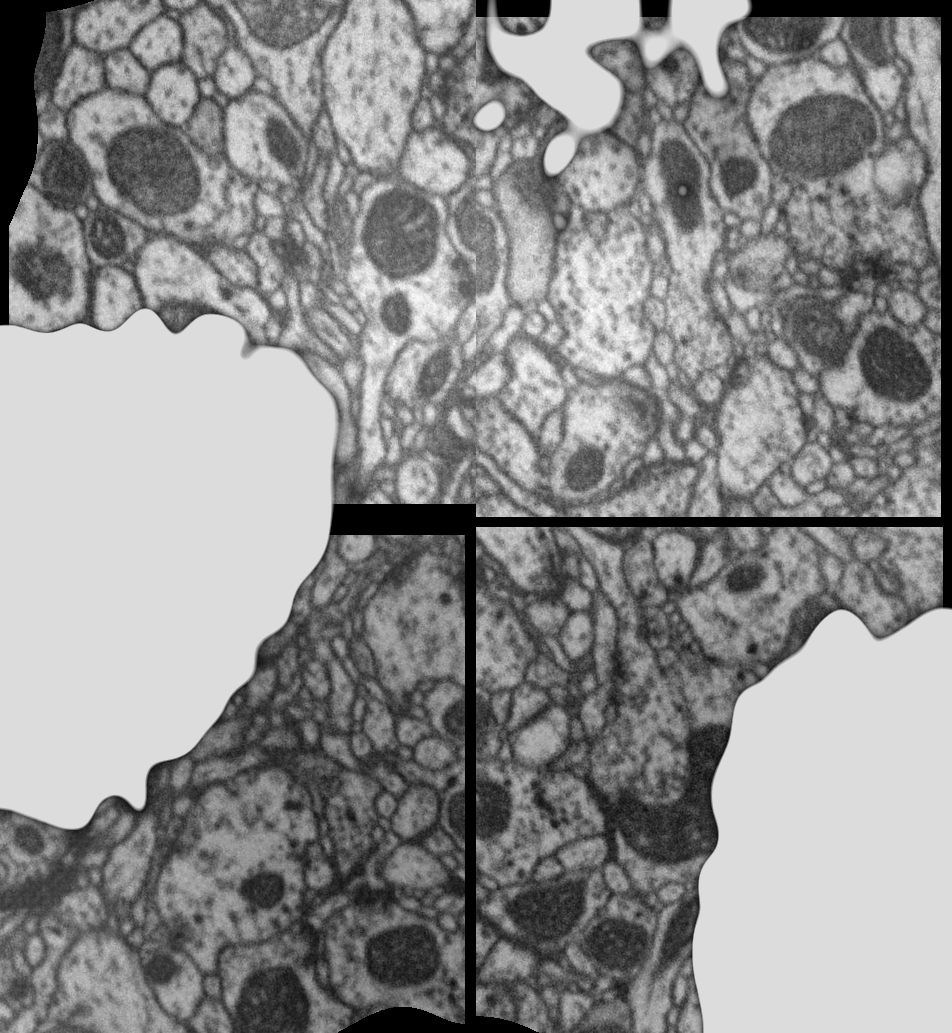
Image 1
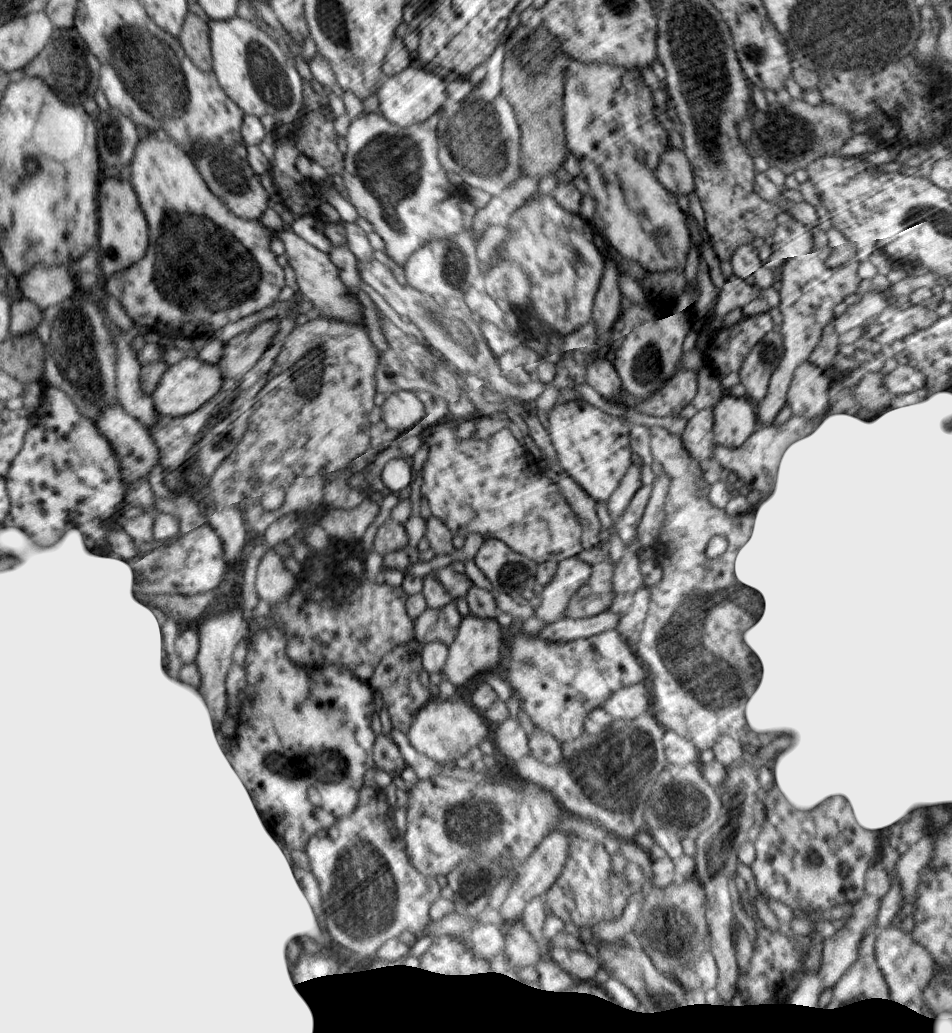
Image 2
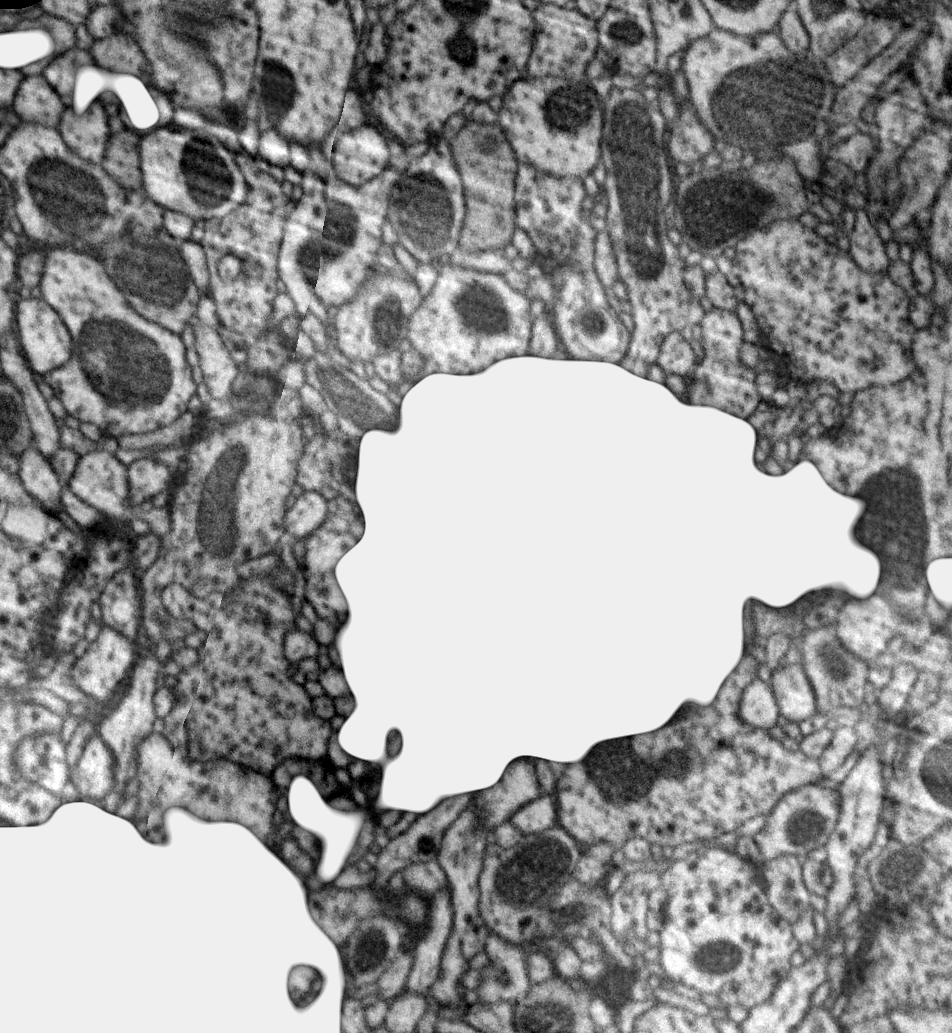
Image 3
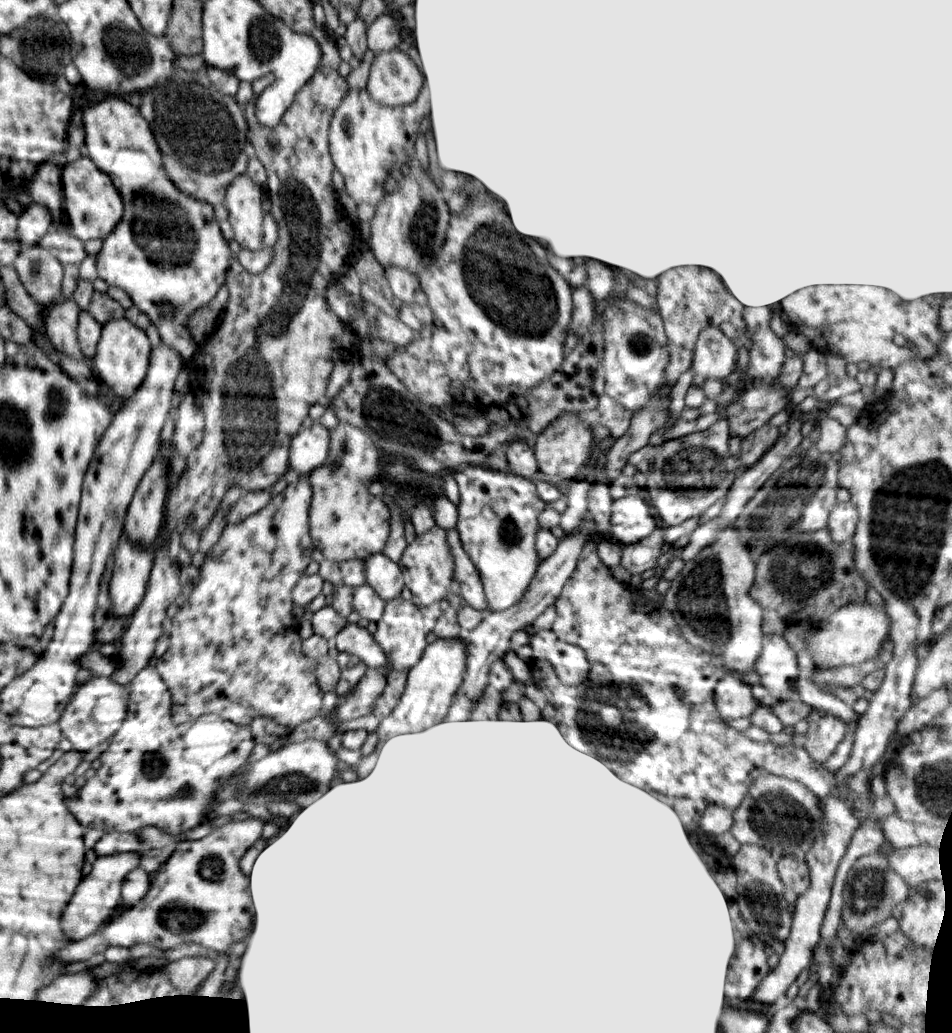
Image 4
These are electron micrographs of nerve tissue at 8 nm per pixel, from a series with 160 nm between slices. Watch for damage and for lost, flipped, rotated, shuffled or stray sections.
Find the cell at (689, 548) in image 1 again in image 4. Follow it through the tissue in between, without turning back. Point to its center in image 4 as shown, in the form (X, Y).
(633, 524)

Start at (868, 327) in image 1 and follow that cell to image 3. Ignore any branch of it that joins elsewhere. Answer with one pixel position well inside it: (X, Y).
(828, 321)

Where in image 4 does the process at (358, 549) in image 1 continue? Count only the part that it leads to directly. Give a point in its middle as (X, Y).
(311, 449)

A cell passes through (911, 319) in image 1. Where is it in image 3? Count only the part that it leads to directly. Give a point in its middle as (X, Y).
(868, 251)

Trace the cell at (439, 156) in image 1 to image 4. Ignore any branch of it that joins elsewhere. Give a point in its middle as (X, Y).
(395, 79)

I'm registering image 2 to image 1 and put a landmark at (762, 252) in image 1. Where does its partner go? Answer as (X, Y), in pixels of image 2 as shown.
(802, 131)

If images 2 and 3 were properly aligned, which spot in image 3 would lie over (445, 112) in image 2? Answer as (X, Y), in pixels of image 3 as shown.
(404, 177)

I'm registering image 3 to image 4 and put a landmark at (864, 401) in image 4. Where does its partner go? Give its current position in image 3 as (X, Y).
(824, 414)

